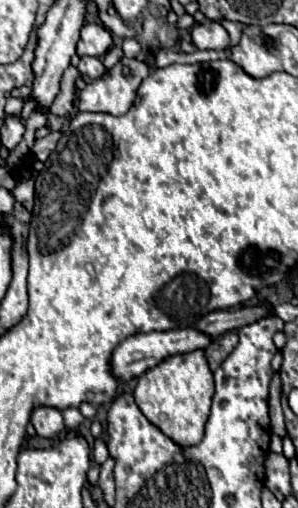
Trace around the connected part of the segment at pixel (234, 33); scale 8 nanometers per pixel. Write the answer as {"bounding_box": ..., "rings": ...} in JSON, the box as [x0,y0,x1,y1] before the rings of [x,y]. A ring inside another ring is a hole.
{"bounding_box":[225,22,243,48],"rings":[[[225,22],[225,30],[229,32],[229,38],[231,38],[231,42],[229,42],[229,46],[233,48],[233,46],[237,46],[239,44],[239,38],[241,38],[241,30],[243,30],[243,24],[239,24],[239,22]]]}

